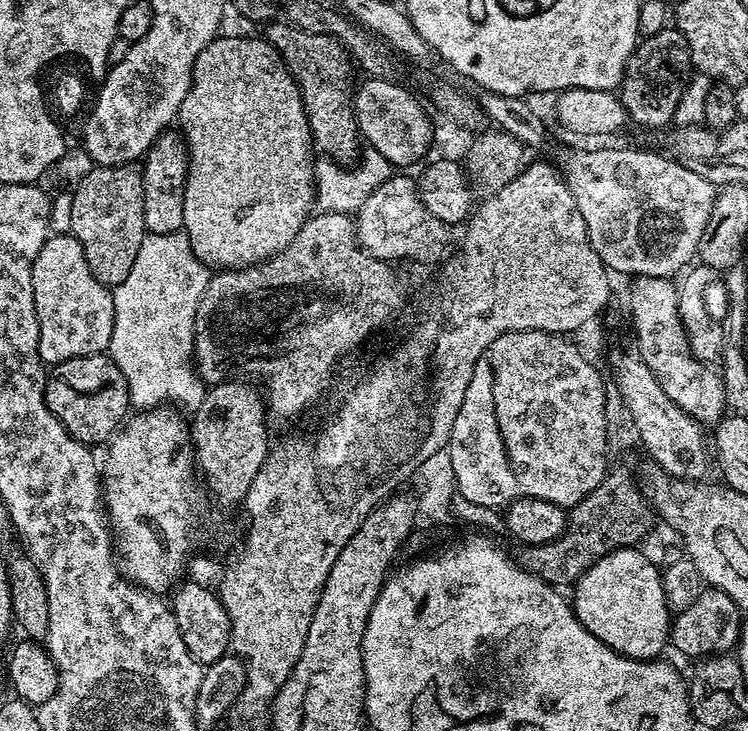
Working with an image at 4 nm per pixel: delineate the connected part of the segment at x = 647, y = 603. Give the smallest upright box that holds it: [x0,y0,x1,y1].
[570,548,670,660]

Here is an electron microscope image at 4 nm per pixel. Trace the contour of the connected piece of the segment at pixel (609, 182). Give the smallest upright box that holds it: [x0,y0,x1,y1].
[552,146,716,278]

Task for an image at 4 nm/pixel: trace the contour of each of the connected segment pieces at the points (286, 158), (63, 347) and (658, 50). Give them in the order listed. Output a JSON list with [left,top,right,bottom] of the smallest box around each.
[[178,36,314,270],[32,234,114,365],[618,26,693,128]]

